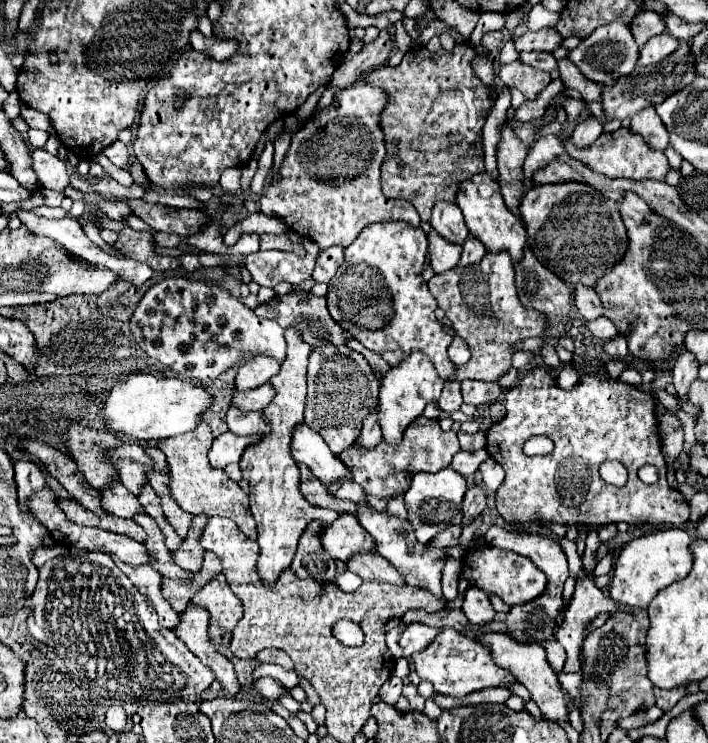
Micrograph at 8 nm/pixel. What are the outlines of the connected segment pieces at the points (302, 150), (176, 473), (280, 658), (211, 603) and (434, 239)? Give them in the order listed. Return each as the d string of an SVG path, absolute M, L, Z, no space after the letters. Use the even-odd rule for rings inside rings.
M356 83L350 89L342 89L334 95L330 107L318 111L298 133L292 135L292 145L280 169L280 183L272 183L260 197L260 211L264 215L280 217L292 231L300 233L304 239L314 241L320 251L328 247L348 247L362 227L378 221L404 221L412 227L420 227L420 215L412 203L404 199L390 199L382 193L380 185L380 165L386 157L384 129L380 125L382 111L388 103L388 93L380 87L368 83Z
M200 421L194 431L182 435L168 437L158 441L158 449L164 451L168 459L168 475L170 475L170 495L178 501L178 505L188 511L190 515L220 515L232 519L250 539L256 539L256 525L250 515L248 495L238 487L236 481L230 481L222 469L214 469L208 463L208 451L212 445L212 431L210 427Z
M270 649L270 663L278 663L278 665L282 665L286 669L294 669L288 655L284 651L280 651L280 649Z
M220 573L216 579L200 587L200 591L192 597L192 603L204 605L210 613L210 625L208 635L212 645L220 647L220 635L226 631L232 631L242 617L242 603L240 599L230 591L224 575Z
M430 231L428 233L428 251L430 251L430 267L434 269L434 273L444 273L458 265L462 247L454 247L452 243L446 243L438 235L434 235L434 231Z

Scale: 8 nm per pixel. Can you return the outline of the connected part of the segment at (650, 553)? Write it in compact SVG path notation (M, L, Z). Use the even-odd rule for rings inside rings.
M682 527L664 529L658 533L634 537L632 541L628 541L622 547L622 553L614 569L614 577L608 589L610 597L626 605L636 605L646 609L660 589L668 587L674 581L684 579L690 573L690 567L692 567L692 555L688 551L690 541L692 541L690 533Z

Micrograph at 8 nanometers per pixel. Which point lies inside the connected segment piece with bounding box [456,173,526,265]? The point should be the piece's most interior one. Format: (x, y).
(489, 220)

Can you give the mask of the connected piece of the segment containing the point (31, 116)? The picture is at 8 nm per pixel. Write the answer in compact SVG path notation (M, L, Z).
M24 105L24 107L22 107L20 115L26 119L26 123L28 123L30 127L44 129L44 131L52 133L52 119L50 119L48 115L44 115L44 113L40 113L40 111L36 111L36 109L32 109L32 107L28 107L28 105Z

